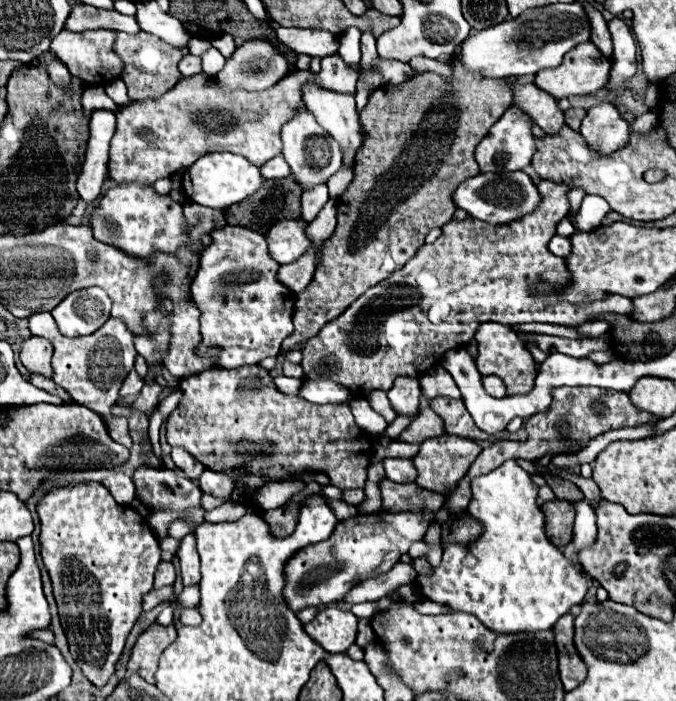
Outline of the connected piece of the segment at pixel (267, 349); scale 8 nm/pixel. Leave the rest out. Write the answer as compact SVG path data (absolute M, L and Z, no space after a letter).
M226 225L212 231L212 245L200 255L200 267L194 275L190 295L200 307L202 343L198 355L208 349L220 349L212 367L234 369L256 365L266 357L276 357L282 341L292 333L294 293L278 283L278 263L268 255L266 239L246 227Z

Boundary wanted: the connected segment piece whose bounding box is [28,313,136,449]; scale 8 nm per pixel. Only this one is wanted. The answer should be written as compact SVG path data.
M34 313L34 315L28 317L28 329L30 329L30 333L48 337L54 345L54 355L52 355L54 375L52 375L52 381L56 385L60 385L66 393L70 393L70 399L72 399L74 405L88 407L94 413L98 413L100 417L104 417L106 429L112 435L112 439L130 449L132 439L130 439L130 433L128 433L128 421L124 417L114 417L112 411L110 411L119 397L118 391L122 387L124 373L132 370L134 359L136 359L136 349L134 349L134 343L132 343L134 335L130 335L130 331L126 331L126 323L122 323L122 319L110 317L108 323L102 325L94 335L70 339L70 337L64 337L58 331L50 313Z

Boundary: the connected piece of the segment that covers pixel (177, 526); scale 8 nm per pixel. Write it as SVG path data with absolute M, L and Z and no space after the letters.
M174 521L174 523L168 527L168 535L180 541L180 539L186 537L192 529L194 529L194 527L190 527L190 523L186 523L186 521Z

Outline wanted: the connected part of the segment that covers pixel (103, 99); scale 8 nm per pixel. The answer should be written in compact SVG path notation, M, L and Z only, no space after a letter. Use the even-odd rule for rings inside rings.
M87 86L82 94L82 107L84 111L84 116L88 121L90 121L90 115L92 111L105 109L110 111L118 110L118 105L116 105L110 97L105 93L103 86Z

